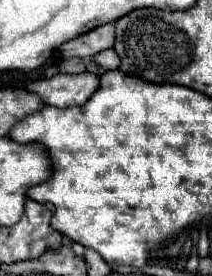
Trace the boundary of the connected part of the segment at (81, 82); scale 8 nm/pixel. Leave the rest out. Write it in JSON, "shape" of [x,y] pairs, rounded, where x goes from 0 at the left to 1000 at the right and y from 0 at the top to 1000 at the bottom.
{"shape":[[[434,261],[387,268],[264,268],[245,283],[189,283],[123,312],[198,355],[198,370],[274,391],[396,384],[462,319],[462,275]]]}

